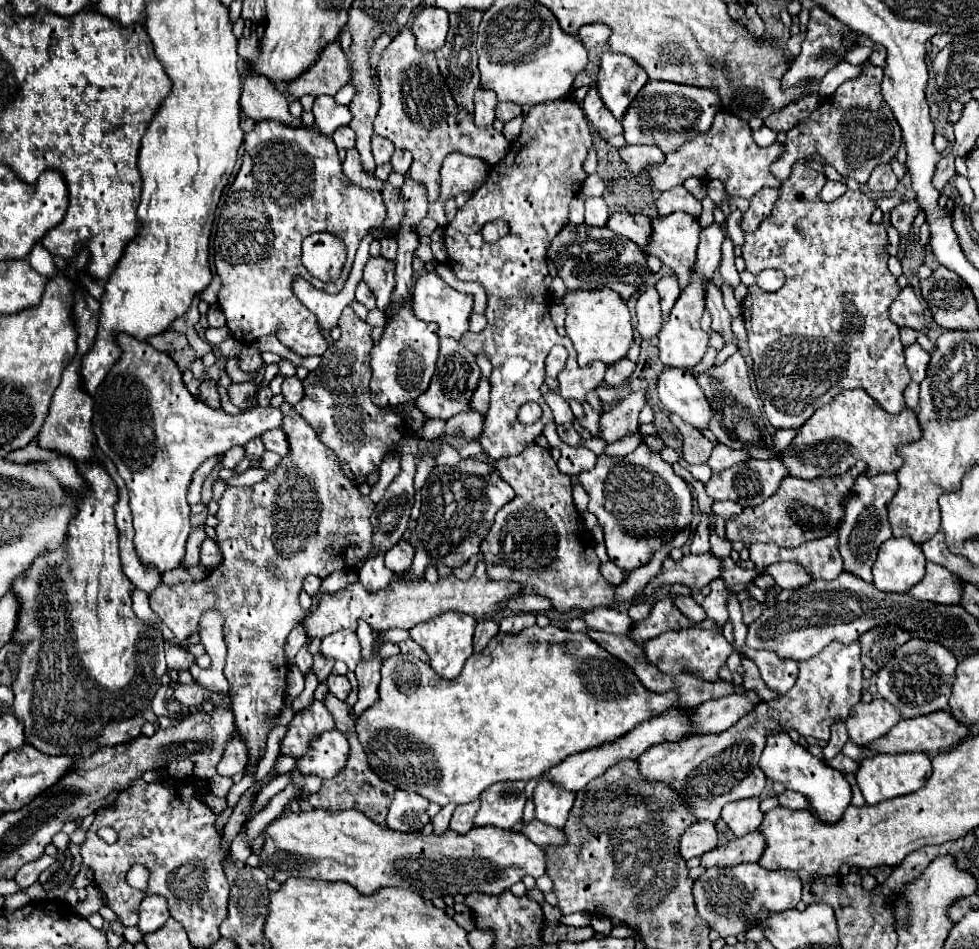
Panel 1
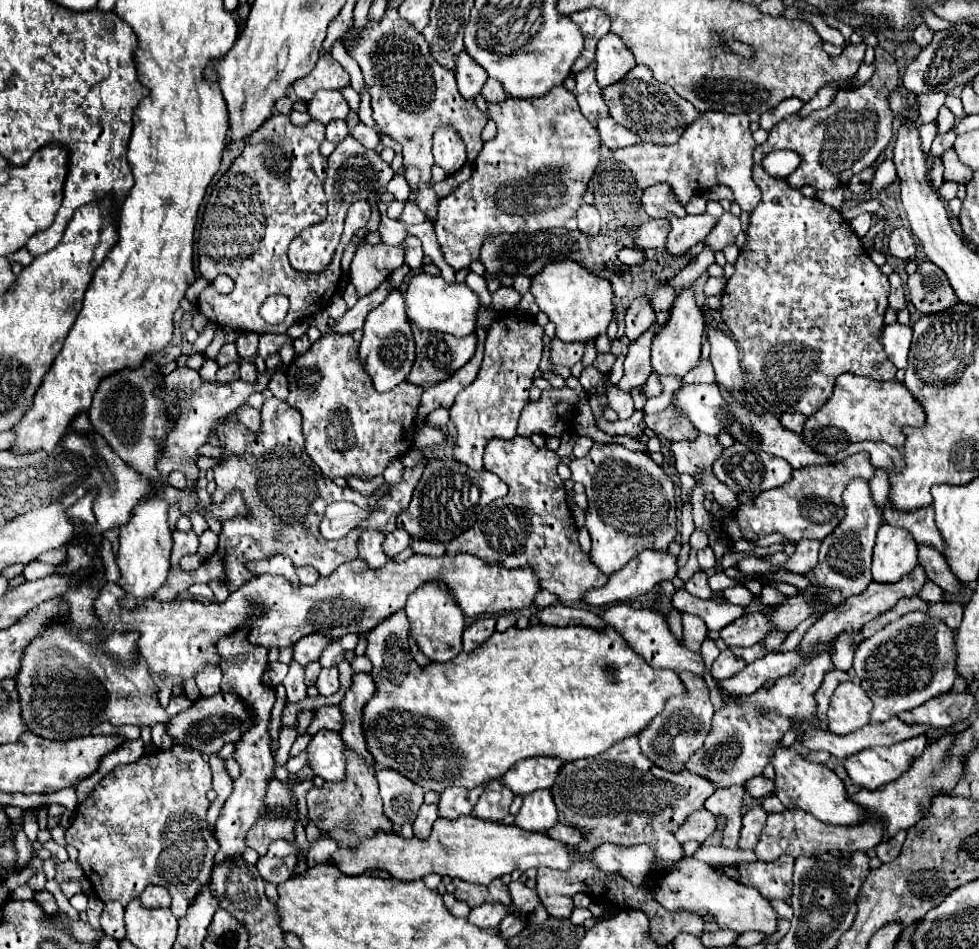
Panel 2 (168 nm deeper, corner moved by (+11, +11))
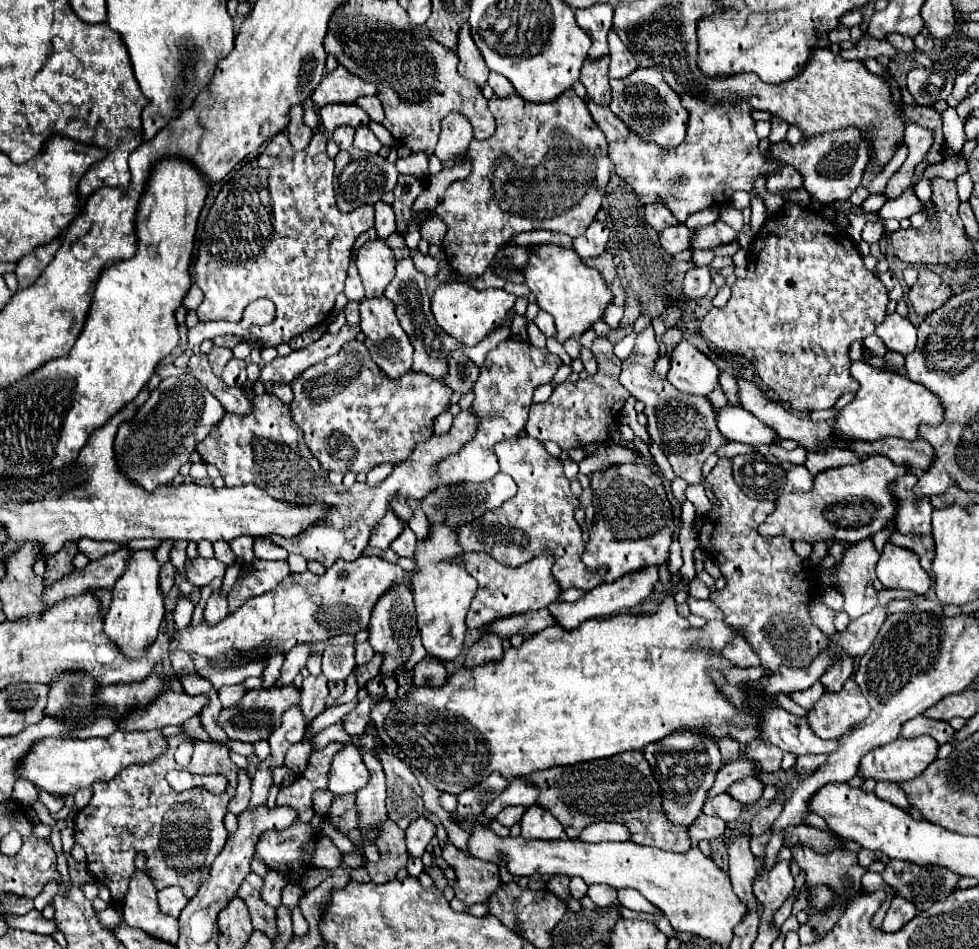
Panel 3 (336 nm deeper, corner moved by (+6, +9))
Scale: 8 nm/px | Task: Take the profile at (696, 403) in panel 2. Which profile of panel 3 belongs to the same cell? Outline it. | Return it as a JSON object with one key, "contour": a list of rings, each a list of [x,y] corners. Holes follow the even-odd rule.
{"contour":[[[725,403],[723,407],[715,409],[715,425],[719,433],[729,441],[769,445],[773,439],[779,439],[777,435],[773,435],[773,429],[763,425],[755,415],[751,415],[741,405],[733,403]]]}

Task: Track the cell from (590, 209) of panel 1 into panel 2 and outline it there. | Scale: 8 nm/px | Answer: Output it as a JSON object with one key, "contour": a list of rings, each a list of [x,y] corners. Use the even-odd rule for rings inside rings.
{"contour":[[[582,205],[578,211],[578,231],[584,235],[598,235],[600,233],[600,213],[592,205]]]}

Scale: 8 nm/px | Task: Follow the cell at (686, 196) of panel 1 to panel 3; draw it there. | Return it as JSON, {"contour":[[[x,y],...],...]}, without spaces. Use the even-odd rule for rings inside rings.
{"contour":[[[663,203],[645,205],[645,219],[655,231],[661,231],[669,225],[679,225],[679,221],[673,217],[673,213]]]}

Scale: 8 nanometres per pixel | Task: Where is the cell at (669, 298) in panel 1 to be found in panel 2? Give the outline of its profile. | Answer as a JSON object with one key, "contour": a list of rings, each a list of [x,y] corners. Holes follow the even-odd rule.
{"contour":[[[662,283],[650,293],[650,297],[652,297],[652,309],[656,313],[658,325],[664,327],[664,323],[668,321],[668,315],[672,311],[672,303],[676,301],[676,291],[670,289],[666,283]]]}

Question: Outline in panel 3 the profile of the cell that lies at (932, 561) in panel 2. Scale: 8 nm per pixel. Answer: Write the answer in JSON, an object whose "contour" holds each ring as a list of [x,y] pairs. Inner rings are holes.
{"contour":[[[893,533],[891,543],[901,545],[905,549],[911,549],[919,555],[923,569],[929,573],[929,577],[933,579],[933,557],[935,557],[935,545],[933,545],[933,537],[931,535],[901,535],[901,533]]]}

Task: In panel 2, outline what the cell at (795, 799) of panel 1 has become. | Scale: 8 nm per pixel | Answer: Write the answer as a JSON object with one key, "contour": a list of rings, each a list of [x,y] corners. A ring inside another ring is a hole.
{"contour":[[[760,775],[760,777],[750,779],[748,783],[744,783],[744,789],[746,789],[746,793],[750,797],[764,799],[764,797],[768,797],[768,795],[774,793],[774,781],[770,781],[770,779],[766,779],[766,777]]]}

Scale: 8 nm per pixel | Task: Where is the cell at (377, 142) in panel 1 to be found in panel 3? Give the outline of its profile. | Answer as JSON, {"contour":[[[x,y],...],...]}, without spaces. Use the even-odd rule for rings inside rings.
{"contour":[[[357,127],[353,145],[363,149],[363,151],[367,151],[367,153],[377,153],[383,147],[383,143],[375,137],[375,133],[369,127]]]}

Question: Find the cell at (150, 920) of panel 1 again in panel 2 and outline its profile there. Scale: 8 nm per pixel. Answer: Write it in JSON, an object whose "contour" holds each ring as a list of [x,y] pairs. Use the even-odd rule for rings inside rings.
{"contour":[[[150,885],[150,887],[146,887],[144,893],[140,895],[140,901],[144,903],[144,907],[154,909],[154,907],[170,907],[172,897],[170,897],[170,893],[168,893],[164,887],[160,887],[160,885]]]}

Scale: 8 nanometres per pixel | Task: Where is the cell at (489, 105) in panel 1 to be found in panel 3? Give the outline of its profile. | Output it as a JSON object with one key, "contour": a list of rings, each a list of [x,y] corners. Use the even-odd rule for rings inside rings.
{"contour":[[[463,25],[459,33],[459,45],[457,45],[457,55],[459,55],[459,73],[467,81],[473,81],[477,87],[483,87],[489,77],[489,69],[479,53],[479,49],[473,45],[469,25]]]}

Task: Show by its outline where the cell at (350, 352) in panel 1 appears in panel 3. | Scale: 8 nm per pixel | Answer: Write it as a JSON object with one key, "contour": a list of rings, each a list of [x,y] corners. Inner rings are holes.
{"contour":[[[357,339],[345,343],[323,367],[301,373],[291,389],[295,397],[289,407],[303,429],[305,445],[325,471],[337,473],[367,473],[385,461],[397,465],[409,459],[417,443],[433,435],[433,421],[445,411],[453,393],[443,379],[425,377],[425,373],[409,371],[401,381],[389,381]]]}

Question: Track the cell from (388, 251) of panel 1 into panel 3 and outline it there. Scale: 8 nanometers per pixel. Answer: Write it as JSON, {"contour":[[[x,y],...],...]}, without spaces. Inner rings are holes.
{"contour":[[[383,201],[375,203],[375,229],[377,229],[377,235],[381,239],[385,239],[391,233],[395,233],[395,215],[393,215],[393,209],[391,209],[391,205],[387,205]]]}

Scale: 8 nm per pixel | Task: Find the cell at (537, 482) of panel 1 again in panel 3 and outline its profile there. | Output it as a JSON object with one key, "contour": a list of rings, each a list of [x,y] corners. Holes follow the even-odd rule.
{"contour":[[[533,437],[505,439],[495,447],[495,455],[499,459],[501,473],[511,475],[519,489],[517,495],[505,501],[499,509],[459,527],[457,543],[463,551],[487,553],[509,567],[519,567],[539,553],[551,553],[555,559],[553,577],[561,589],[575,587],[591,591],[601,585],[605,581],[605,571],[589,571],[581,561],[585,543],[581,539],[581,527],[573,517],[579,501],[569,491],[569,479],[563,473],[561,459],[549,455],[545,445]]]}

